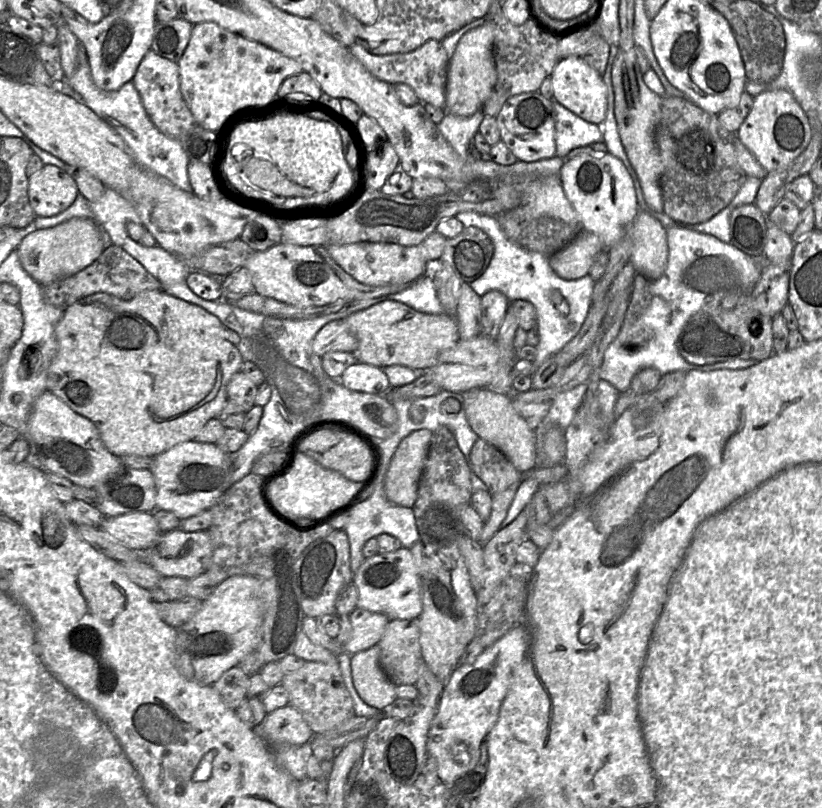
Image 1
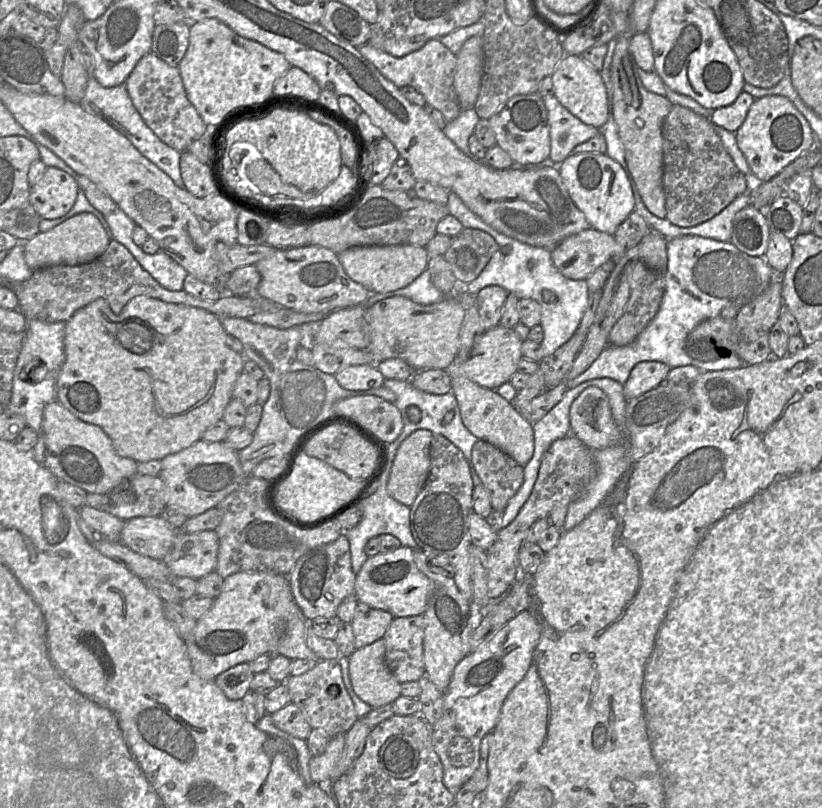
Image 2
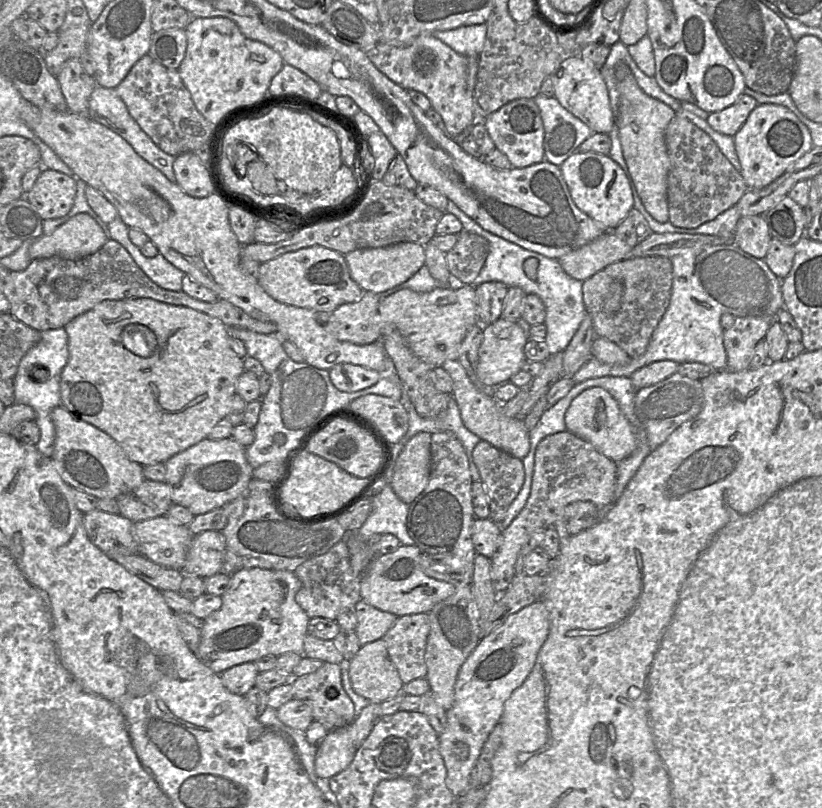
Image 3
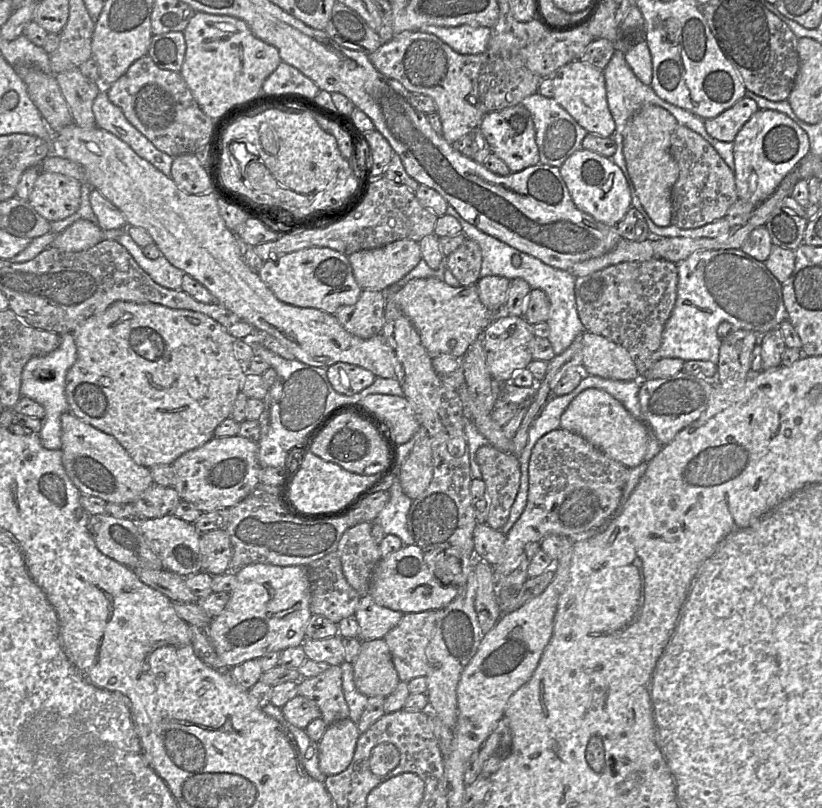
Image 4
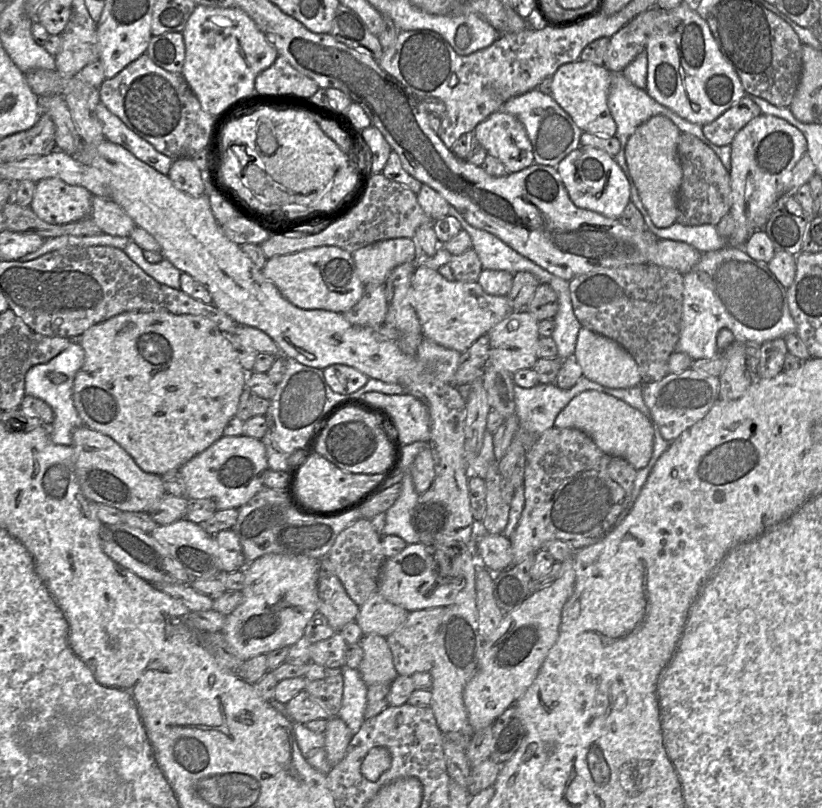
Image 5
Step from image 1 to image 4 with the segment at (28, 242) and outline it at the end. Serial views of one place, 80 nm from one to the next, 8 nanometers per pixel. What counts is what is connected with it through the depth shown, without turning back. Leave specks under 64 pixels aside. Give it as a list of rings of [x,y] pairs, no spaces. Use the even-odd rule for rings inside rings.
[[[78,220],[55,236],[51,247],[69,252],[87,250],[103,240],[101,228],[88,220]]]

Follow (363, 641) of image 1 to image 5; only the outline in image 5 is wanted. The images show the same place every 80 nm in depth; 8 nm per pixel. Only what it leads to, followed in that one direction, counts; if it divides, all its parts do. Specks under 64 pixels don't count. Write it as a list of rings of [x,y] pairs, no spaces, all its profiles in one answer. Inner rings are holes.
[[[376,592],[359,607],[356,622],[364,635],[374,633],[388,637],[404,624],[408,615],[408,610],[389,602]]]

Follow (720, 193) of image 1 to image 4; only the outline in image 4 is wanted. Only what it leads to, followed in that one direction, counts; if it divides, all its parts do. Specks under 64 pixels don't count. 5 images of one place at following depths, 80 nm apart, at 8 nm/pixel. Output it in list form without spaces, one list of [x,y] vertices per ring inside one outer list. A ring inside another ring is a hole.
[[[678,124],[674,130],[671,136],[670,152],[679,168],[679,176],[671,192],[671,225],[682,229],[694,229],[723,218],[738,199],[734,171],[729,168],[711,144],[684,125]]]

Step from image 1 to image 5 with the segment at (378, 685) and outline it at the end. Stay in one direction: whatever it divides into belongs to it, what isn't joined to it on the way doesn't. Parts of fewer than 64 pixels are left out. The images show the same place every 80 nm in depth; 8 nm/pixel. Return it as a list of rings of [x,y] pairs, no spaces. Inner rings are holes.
[[[378,634],[364,635],[360,641],[363,659],[358,668],[367,686],[377,683],[391,684],[398,676],[387,637]]]

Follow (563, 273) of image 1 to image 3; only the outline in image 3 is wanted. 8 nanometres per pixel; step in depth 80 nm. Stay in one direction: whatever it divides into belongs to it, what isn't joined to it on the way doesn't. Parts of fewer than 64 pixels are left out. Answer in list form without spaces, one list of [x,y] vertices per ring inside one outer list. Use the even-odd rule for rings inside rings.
[[[606,231],[594,241],[557,261],[571,278],[584,282],[605,267],[631,258],[632,248],[614,232]]]

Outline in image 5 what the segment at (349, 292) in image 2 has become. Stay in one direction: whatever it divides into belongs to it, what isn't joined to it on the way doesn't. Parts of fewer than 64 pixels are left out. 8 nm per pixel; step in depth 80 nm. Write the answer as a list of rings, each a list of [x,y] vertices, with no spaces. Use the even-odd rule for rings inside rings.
[[[319,246],[274,256],[266,260],[261,271],[284,298],[301,309],[344,313],[361,299],[364,292],[364,284],[358,277],[352,253],[336,246]]]

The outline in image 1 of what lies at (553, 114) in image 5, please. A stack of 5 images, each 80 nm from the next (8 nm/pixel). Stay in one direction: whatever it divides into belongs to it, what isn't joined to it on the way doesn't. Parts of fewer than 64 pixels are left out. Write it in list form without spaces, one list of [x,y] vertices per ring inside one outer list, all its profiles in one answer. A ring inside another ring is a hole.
[[[553,101],[556,157],[565,158],[575,148],[603,141],[603,128],[580,118]]]

